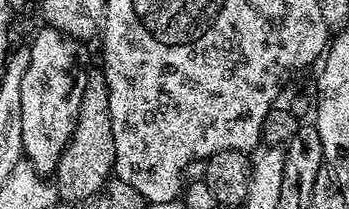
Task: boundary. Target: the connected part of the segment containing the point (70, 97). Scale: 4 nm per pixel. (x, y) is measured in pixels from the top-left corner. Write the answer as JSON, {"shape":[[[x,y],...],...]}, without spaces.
{"shape":[[[42,27],[42,30],[28,41],[31,51],[28,71],[20,83],[20,122],[23,124],[23,151],[25,160],[30,162],[37,173],[50,175],[55,172],[60,163],[60,155],[66,149],[66,144],[72,139],[72,131],[76,127],[76,119],[80,115],[80,105],[84,99],[84,89],[88,70],[82,66],[81,55],[83,46],[58,29]]]}

